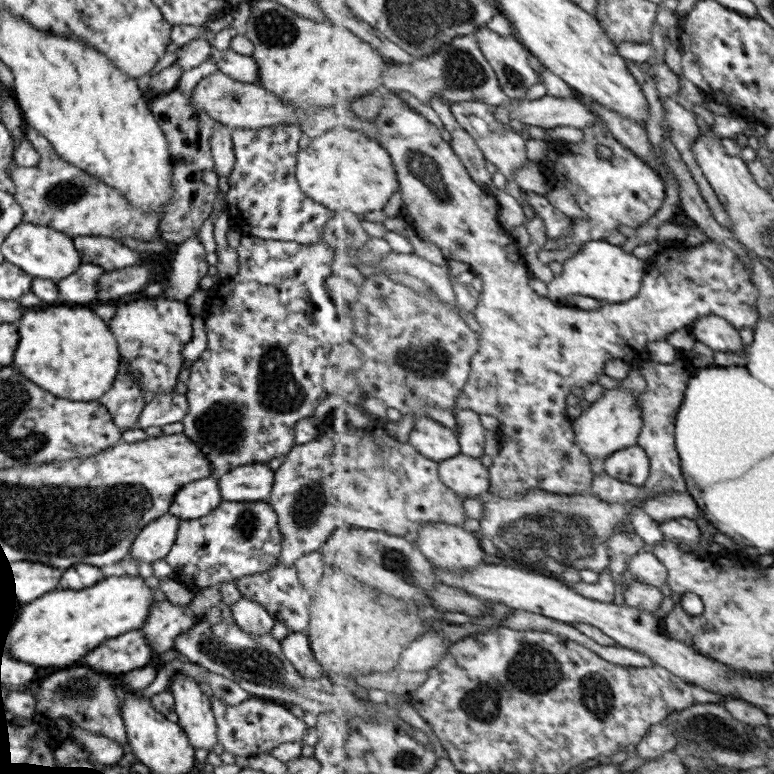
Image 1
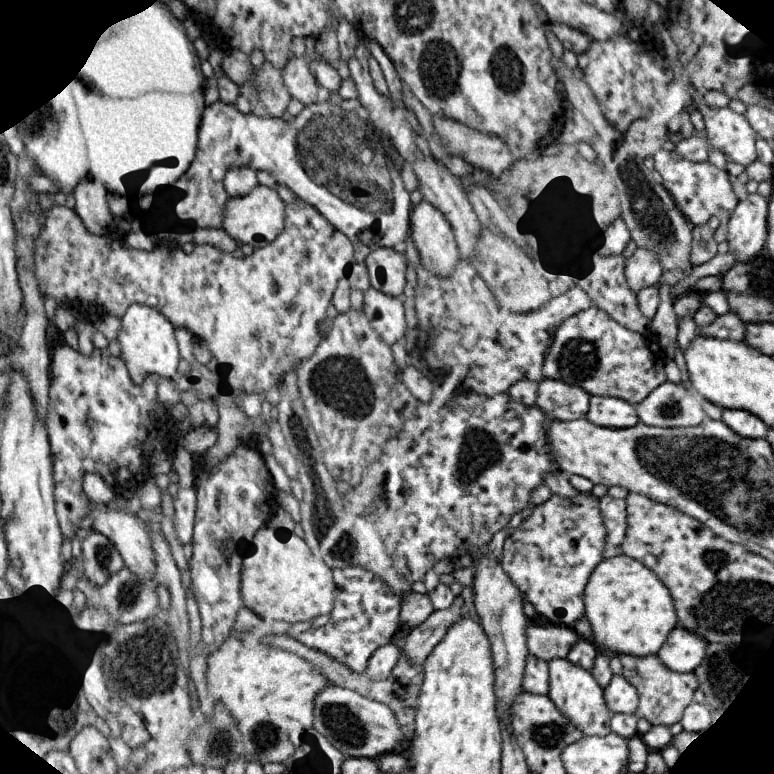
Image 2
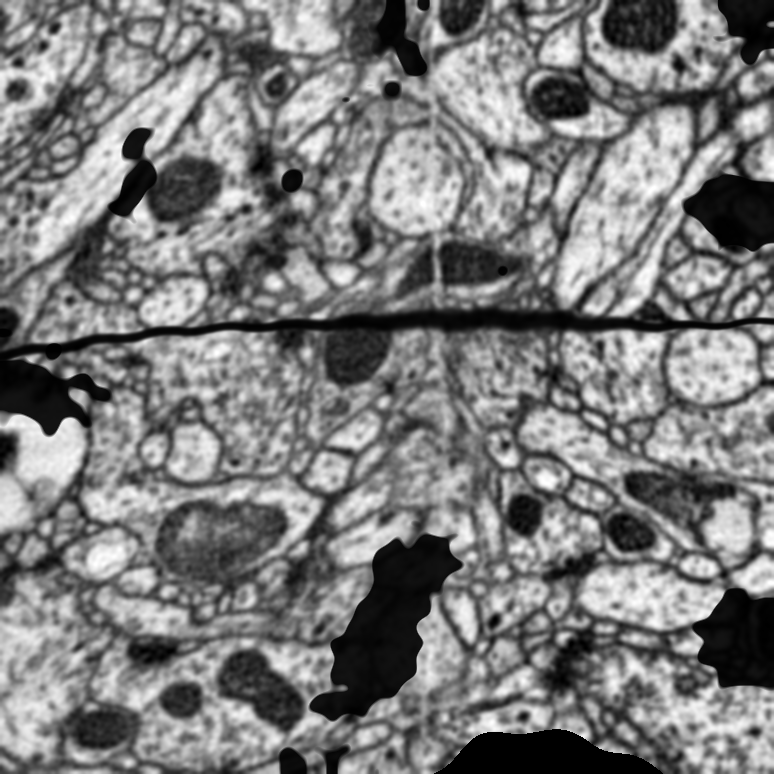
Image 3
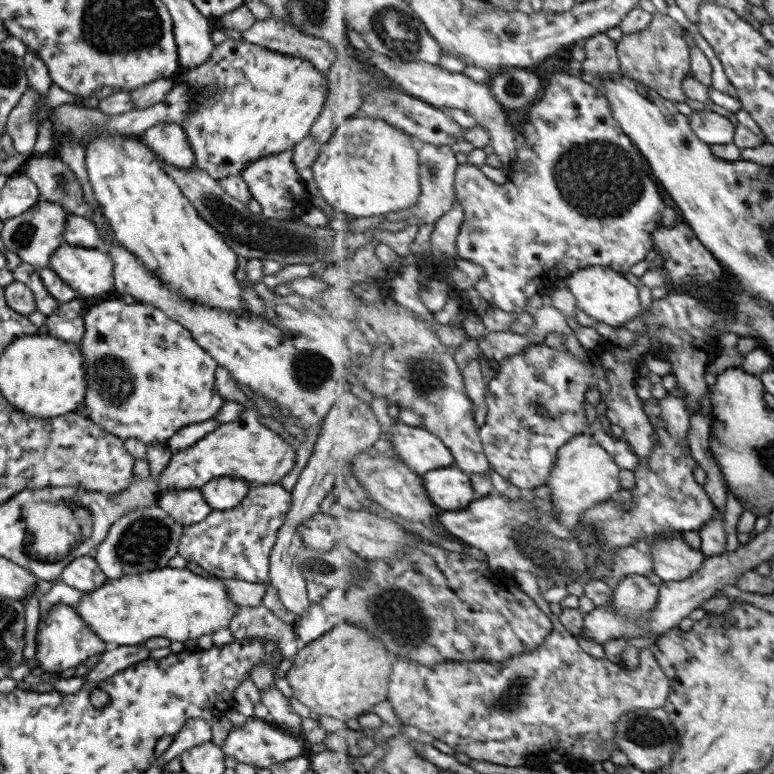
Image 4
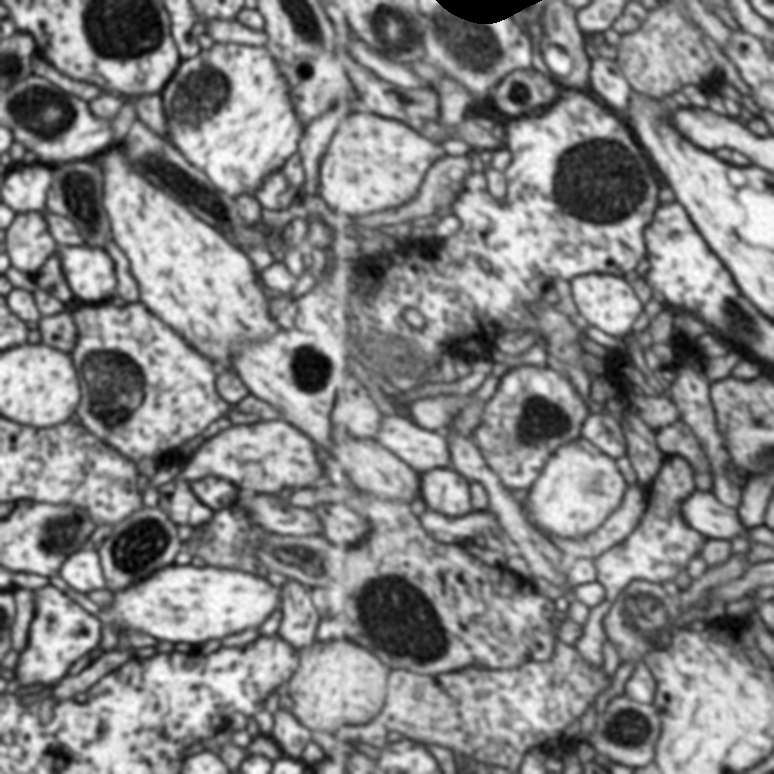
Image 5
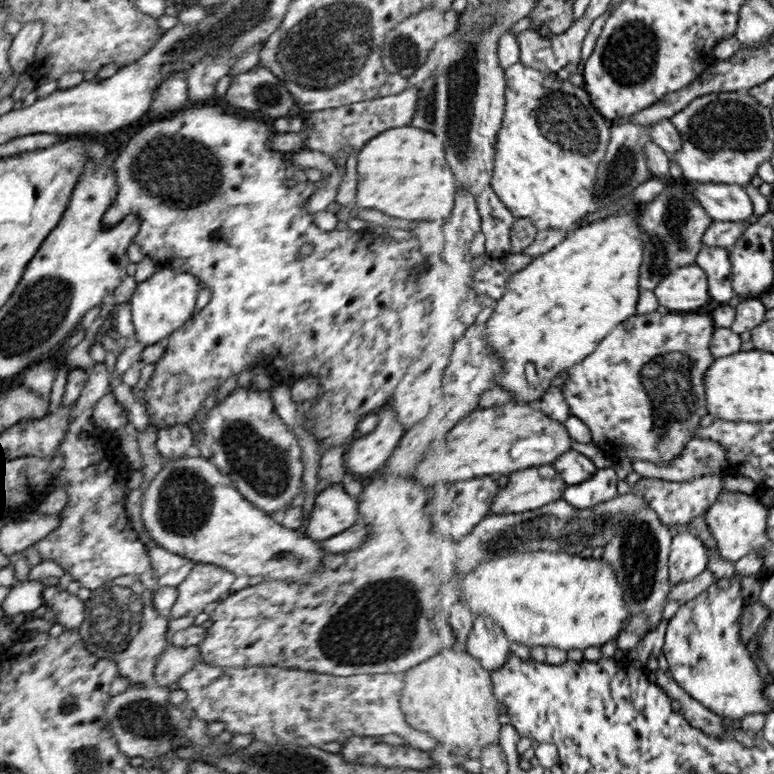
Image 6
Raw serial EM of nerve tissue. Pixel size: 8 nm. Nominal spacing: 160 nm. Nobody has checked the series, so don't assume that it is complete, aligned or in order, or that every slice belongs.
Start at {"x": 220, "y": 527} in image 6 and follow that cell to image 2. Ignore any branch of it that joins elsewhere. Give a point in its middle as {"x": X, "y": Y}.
{"x": 255, "y": 218}

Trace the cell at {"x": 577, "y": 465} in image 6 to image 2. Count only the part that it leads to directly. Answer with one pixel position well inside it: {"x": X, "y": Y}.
{"x": 562, "y": 401}

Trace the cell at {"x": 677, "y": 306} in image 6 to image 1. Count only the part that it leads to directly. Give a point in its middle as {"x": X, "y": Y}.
{"x": 40, "y": 252}

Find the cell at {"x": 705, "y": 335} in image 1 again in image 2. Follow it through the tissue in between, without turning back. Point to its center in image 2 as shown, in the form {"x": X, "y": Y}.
{"x": 91, "y": 206}

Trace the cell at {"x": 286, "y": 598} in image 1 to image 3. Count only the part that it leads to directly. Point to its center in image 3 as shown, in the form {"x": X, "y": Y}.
{"x": 508, "y": 605}

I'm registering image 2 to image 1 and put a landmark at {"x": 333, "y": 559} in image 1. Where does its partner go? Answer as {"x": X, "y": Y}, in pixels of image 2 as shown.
{"x": 534, "y": 283}

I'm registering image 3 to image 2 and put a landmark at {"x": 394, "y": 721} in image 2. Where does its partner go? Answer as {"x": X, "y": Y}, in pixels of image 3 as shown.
{"x": 583, "y": 131}

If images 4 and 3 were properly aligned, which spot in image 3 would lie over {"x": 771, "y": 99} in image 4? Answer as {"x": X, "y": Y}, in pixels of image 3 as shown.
{"x": 9, "y": 116}

